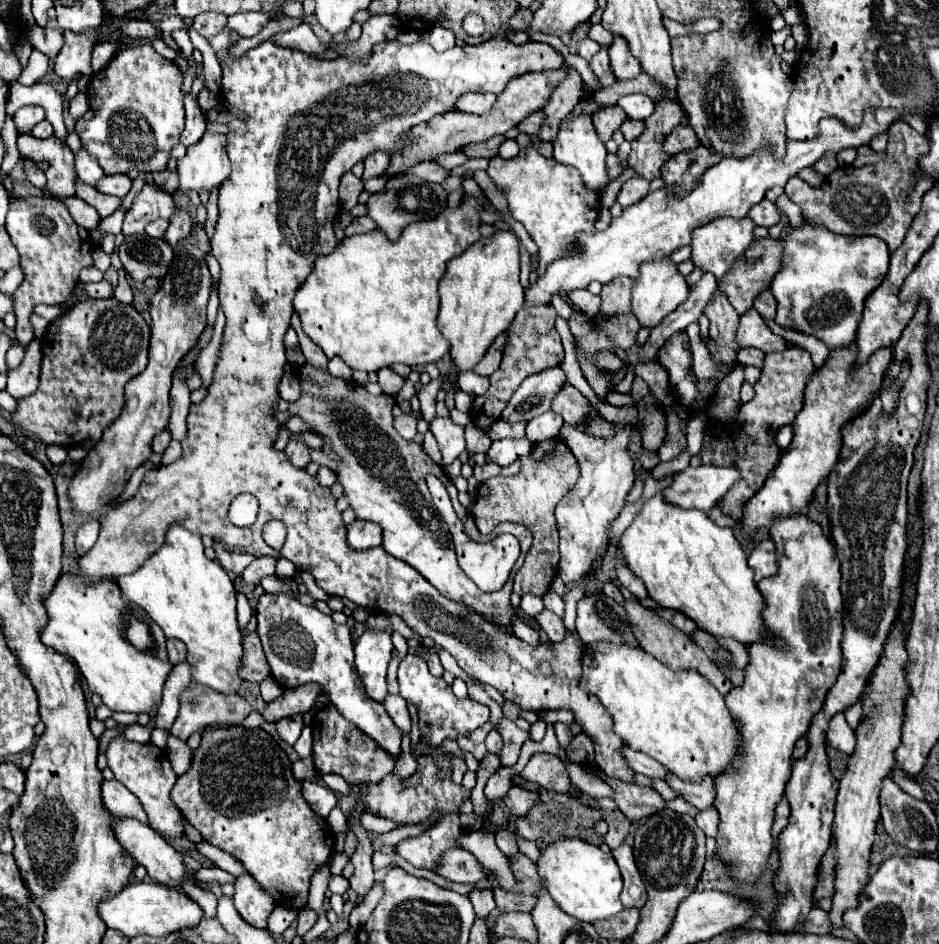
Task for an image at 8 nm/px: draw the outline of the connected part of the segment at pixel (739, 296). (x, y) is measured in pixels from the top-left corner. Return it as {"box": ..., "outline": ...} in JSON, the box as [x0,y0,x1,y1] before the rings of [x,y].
{"box":[720,236,784,316],"outline":[[[770,236],[766,238],[758,238],[752,248],[748,248],[748,260],[744,260],[744,264],[736,264],[736,272],[728,272],[728,276],[722,276],[720,280],[720,290],[726,292],[730,304],[736,308],[736,312],[742,316],[746,314],[750,308],[752,308],[752,302],[754,298],[768,290],[772,278],[776,276],[776,272],[780,272],[782,268],[782,256],[784,256],[784,248],[782,248],[782,242],[780,240],[774,240]]]}

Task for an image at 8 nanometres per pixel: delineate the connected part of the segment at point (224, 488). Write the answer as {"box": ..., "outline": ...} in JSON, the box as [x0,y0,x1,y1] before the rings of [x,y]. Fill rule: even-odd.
{"box":[78,38,634,782],"outline":[[[492,38],[488,42],[482,42],[478,46],[466,46],[460,48],[460,46],[454,46],[446,52],[436,52],[432,50],[432,46],[428,42],[416,42],[416,44],[398,44],[398,40],[388,40],[388,42],[378,42],[374,44],[372,52],[368,58],[364,60],[346,60],[346,58],[336,58],[336,60],[320,60],[320,58],[314,58],[312,54],[304,54],[300,50],[288,50],[288,48],[280,48],[276,44],[272,44],[270,40],[262,42],[260,46],[248,50],[240,60],[236,62],[230,62],[228,60],[228,54],[220,54],[220,64],[222,64],[222,96],[224,100],[230,104],[230,120],[228,120],[228,134],[226,134],[226,152],[228,152],[228,158],[232,162],[232,176],[220,186],[220,198],[218,198],[218,206],[220,206],[220,218],[218,218],[218,224],[216,224],[216,232],[214,232],[214,238],[210,240],[212,244],[212,254],[216,256],[216,260],[220,262],[220,304],[226,312],[226,328],[224,328],[224,338],[222,338],[222,348],[220,348],[220,358],[218,358],[218,364],[216,364],[216,372],[214,372],[214,380],[208,388],[208,394],[206,398],[200,402],[200,404],[192,404],[190,408],[190,414],[188,414],[188,436],[186,440],[182,440],[182,458],[168,464],[168,466],[160,466],[156,470],[150,470],[146,472],[144,476],[144,482],[140,484],[140,490],[138,494],[128,500],[126,504],[118,506],[116,510],[110,510],[106,516],[100,518],[100,524],[102,524],[102,530],[100,530],[100,538],[98,542],[94,544],[94,548],[78,560],[78,566],[80,566],[80,572],[84,578],[88,578],[90,582],[98,582],[102,580],[104,576],[110,576],[110,578],[118,578],[118,576],[124,576],[128,572],[136,572],[136,568],[140,568],[140,564],[144,562],[144,556],[150,556],[150,552],[156,552],[156,548],[160,548],[160,544],[164,542],[164,532],[168,530],[168,524],[172,522],[178,522],[182,524],[184,528],[188,528],[190,532],[196,532],[196,534],[206,534],[210,538],[220,538],[222,542],[230,544],[230,546],[242,546],[246,548],[248,554],[256,554],[256,556],[274,556],[274,558],[288,558],[290,562],[296,564],[298,570],[304,570],[304,572],[310,572],[314,578],[316,578],[316,584],[330,596],[346,596],[348,600],[352,600],[354,604],[360,604],[360,606],[366,606],[374,612],[382,612],[386,616],[390,614],[398,614],[418,636],[430,636],[434,640],[436,646],[448,650],[454,660],[458,662],[458,666],[474,680],[482,682],[482,684],[490,684],[494,686],[502,696],[504,700],[510,700],[514,704],[518,704],[522,710],[534,710],[534,712],[542,712],[542,710],[570,710],[574,714],[574,720],[582,726],[584,734],[592,738],[594,742],[594,748],[596,748],[596,764],[600,770],[604,770],[604,774],[608,776],[616,776],[620,780],[630,780],[634,782],[634,772],[628,768],[628,764],[624,764],[624,756],[620,756],[620,748],[624,746],[624,742],[618,740],[618,736],[612,732],[612,716],[608,714],[608,710],[602,706],[600,700],[596,700],[596,696],[584,692],[580,686],[578,686],[578,680],[580,680],[580,660],[582,660],[582,640],[578,634],[570,634],[566,632],[566,638],[562,642],[552,642],[552,644],[544,644],[540,642],[538,646],[530,646],[528,642],[520,640],[518,636],[514,636],[512,632],[500,628],[498,624],[486,620],[482,614],[478,614],[476,610],[472,610],[470,606],[466,604],[458,604],[454,600],[444,600],[444,596],[420,574],[416,572],[412,566],[408,566],[406,562],[400,562],[392,556],[388,556],[384,552],[382,546],[376,546],[376,548],[370,548],[368,552],[356,552],[352,548],[348,548],[348,542],[346,542],[346,526],[342,522],[342,516],[340,512],[336,510],[336,498],[330,494],[328,488],[322,488],[316,478],[308,476],[304,470],[298,470],[298,468],[292,468],[292,464],[288,464],[288,460],[284,458],[282,452],[274,452],[272,444],[274,440],[278,438],[278,430],[280,430],[280,424],[272,420],[272,412],[274,412],[274,402],[278,400],[278,382],[282,378],[282,368],[286,364],[286,356],[284,356],[284,334],[290,326],[290,316],[292,316],[292,300],[294,300],[294,294],[296,290],[304,284],[304,280],[312,274],[314,270],[314,260],[316,256],[320,254],[330,254],[334,248],[336,248],[336,236],[334,236],[334,220],[338,216],[338,210],[340,210],[340,202],[338,202],[338,184],[340,184],[340,178],[342,174],[346,174],[356,162],[364,160],[368,154],[376,152],[376,150],[382,150],[386,154],[394,154],[394,152],[400,152],[404,146],[406,146],[406,140],[410,138],[410,132],[414,126],[422,124],[422,122],[428,122],[432,120],[434,116],[438,114],[446,114],[446,112],[452,112],[456,108],[456,100],[462,96],[462,94],[468,94],[468,92],[494,92],[494,94],[500,94],[506,84],[516,78],[516,76],[522,76],[526,72],[542,72],[542,70],[556,70],[564,64],[564,58],[550,46],[550,44],[540,44],[540,42],[526,42],[526,44],[512,44],[510,40],[504,40],[504,38]],[[234,112],[242,112],[246,114],[244,118],[238,118]],[[254,296],[262,296],[262,304],[258,306],[254,302]],[[242,492],[250,492],[254,496],[258,496],[258,502],[260,502],[260,512],[258,512],[258,520],[254,522],[254,526],[248,526],[248,528],[238,528],[234,526],[230,520],[228,520],[228,508],[230,508],[230,502],[242,494]],[[270,520],[282,520],[288,528],[288,536],[286,536],[286,542],[282,546],[282,550],[274,550],[270,548],[264,538],[262,538],[262,526]]]}

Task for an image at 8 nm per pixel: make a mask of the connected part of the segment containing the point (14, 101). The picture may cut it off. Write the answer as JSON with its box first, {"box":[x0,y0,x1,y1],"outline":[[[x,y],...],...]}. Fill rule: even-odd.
{"box":[6,82,68,142],"outline":[[[18,82],[10,84],[10,94],[6,103],[7,115],[14,116],[16,110],[26,105],[42,106],[46,110],[46,120],[50,120],[54,126],[56,138],[66,142],[68,130],[62,116],[62,94],[56,88],[44,82],[36,82],[34,86],[22,86]]]}

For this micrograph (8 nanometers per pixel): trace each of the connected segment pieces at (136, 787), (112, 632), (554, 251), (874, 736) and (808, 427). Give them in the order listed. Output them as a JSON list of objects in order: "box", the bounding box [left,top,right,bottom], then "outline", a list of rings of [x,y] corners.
[{"box":[106,736,184,838],"outline":[[[118,736],[110,742],[106,750],[106,758],[108,758],[108,768],[114,772],[114,778],[122,782],[136,798],[140,798],[148,814],[150,826],[162,836],[170,836],[170,838],[180,836],[184,832],[184,818],[174,806],[174,802],[170,800],[170,790],[176,784],[176,774],[172,772],[166,752],[154,746],[152,742],[138,744],[138,742],[128,742]]]},{"box":[42,574,174,714],"outline":[[[64,574],[58,578],[54,590],[46,598],[46,610],[48,610],[48,626],[42,630],[42,642],[46,646],[52,646],[56,652],[72,658],[82,672],[82,676],[88,682],[88,688],[102,698],[102,702],[114,710],[114,712],[132,712],[132,714],[148,714],[154,706],[162,702],[162,682],[166,682],[170,670],[174,664],[168,660],[166,648],[160,642],[154,642],[154,646],[148,652],[136,650],[128,640],[126,640],[126,618],[122,608],[122,596],[120,588],[112,580],[102,580],[98,584],[86,586],[86,582],[78,576]]]},{"box":[488,138,600,272],"outline":[[[534,138],[534,144],[526,150],[520,150],[516,158],[504,160],[500,156],[490,160],[488,176],[498,186],[498,190],[504,192],[508,200],[508,214],[522,222],[532,240],[536,242],[540,250],[540,268],[538,272],[544,272],[546,264],[552,262],[552,258],[560,258],[564,254],[564,248],[576,240],[578,232],[592,232],[594,222],[598,218],[600,202],[592,192],[584,192],[580,188],[580,174],[572,166],[564,166],[556,162],[554,158],[544,158],[538,154],[540,140]]]},{"box":[828,622,908,928],"outline":[[[898,622],[892,626],[890,638],[884,646],[884,654],[880,664],[872,674],[872,688],[864,694],[864,718],[856,728],[856,750],[848,758],[848,772],[840,780],[838,800],[836,800],[836,820],[834,820],[834,850],[836,850],[836,892],[832,896],[832,908],[828,918],[834,928],[844,928],[842,914],[860,904],[860,894],[870,882],[870,850],[876,836],[876,824],[880,820],[880,804],[878,792],[884,776],[888,776],[894,768],[894,748],[900,746],[900,728],[904,718],[904,700],[908,696],[906,682],[906,648],[904,638],[900,634]]]},{"box":[742,344,892,540],"outline":[[[856,344],[848,352],[830,352],[830,358],[816,376],[808,380],[804,392],[804,408],[794,420],[794,438],[786,452],[782,454],[776,470],[764,482],[764,488],[752,496],[744,506],[742,530],[746,540],[754,540],[760,528],[770,528],[774,520],[788,518],[796,514],[806,514],[814,498],[814,490],[832,472],[840,458],[842,448],[842,428],[856,416],[868,410],[872,398],[880,392],[886,370],[892,362],[892,348],[876,350],[866,364],[856,364]]]}]

